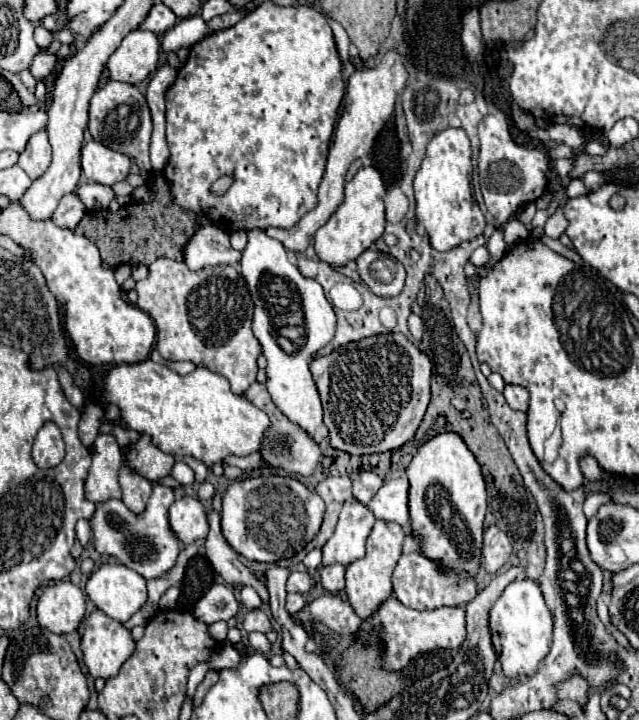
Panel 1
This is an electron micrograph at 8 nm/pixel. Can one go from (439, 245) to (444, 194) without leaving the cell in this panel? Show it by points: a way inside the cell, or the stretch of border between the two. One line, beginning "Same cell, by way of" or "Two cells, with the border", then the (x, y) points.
Same cell, by way of (441, 235)

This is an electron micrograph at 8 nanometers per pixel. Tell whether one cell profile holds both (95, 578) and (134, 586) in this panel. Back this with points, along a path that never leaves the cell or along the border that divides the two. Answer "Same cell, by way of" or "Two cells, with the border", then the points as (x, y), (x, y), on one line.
Same cell, by way of (129, 575)

